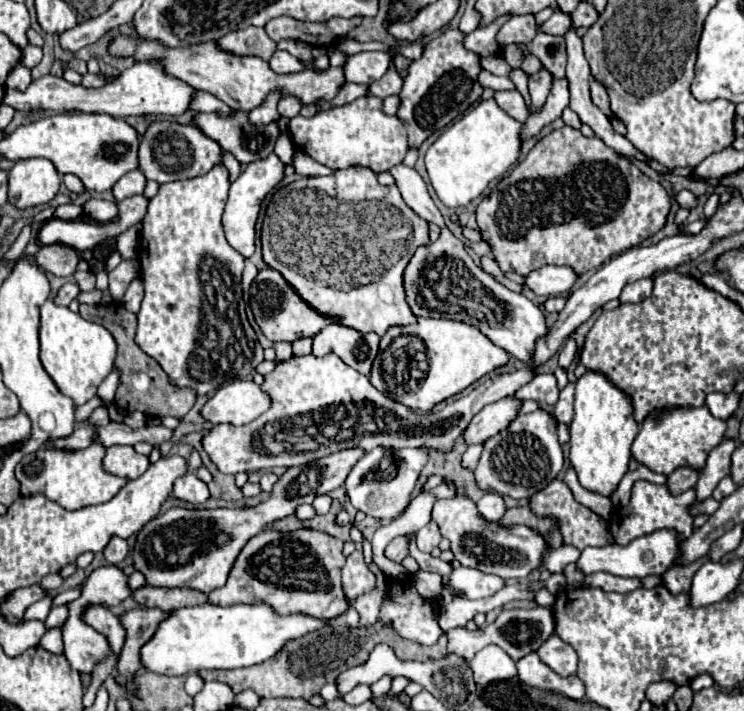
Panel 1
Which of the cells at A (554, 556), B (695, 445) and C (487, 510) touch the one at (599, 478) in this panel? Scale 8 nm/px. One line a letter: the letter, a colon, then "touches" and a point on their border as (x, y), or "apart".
A: apart
B: touches (633, 441)
C: apart

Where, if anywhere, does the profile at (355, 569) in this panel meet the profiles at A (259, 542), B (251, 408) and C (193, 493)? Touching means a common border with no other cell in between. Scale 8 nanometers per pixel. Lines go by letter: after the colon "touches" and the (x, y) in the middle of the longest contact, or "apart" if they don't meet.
A: touches (341, 583)
B: apart
C: apart

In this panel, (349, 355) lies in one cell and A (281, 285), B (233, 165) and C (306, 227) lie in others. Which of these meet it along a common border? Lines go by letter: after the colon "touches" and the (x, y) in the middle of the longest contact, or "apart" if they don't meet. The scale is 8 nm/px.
A: touches (324, 328)
B: apart
C: touches (358, 330)

